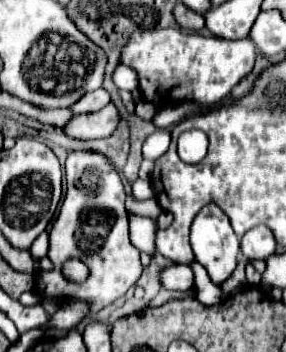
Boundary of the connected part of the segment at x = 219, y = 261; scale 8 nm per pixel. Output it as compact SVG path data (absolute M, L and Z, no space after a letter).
M217 205L203 207L203 211L195 217L195 221L191 225L191 247L193 247L195 259L207 269L207 275L215 285L225 283L227 277L231 277L231 273L237 267L239 237L231 231L231 223L229 223L227 215Z

